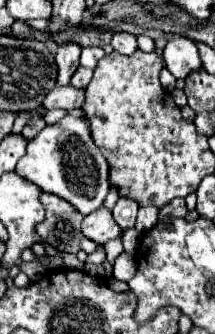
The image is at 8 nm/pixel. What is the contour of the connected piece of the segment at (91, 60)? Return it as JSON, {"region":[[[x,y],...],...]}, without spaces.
{"region":[[[82,48],[82,56],[80,56],[80,66],[84,68],[96,68],[98,60],[104,58],[104,50],[102,48]]]}

